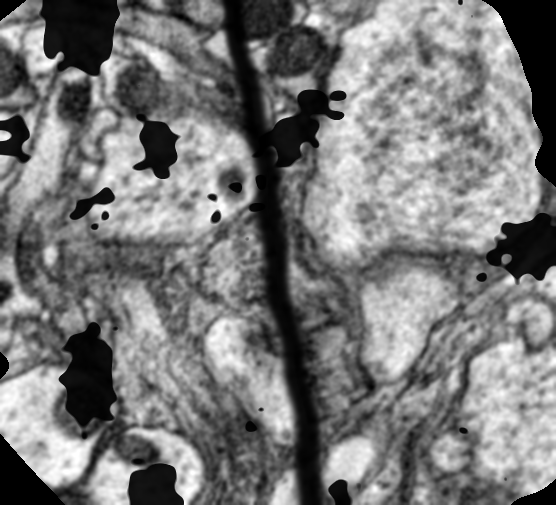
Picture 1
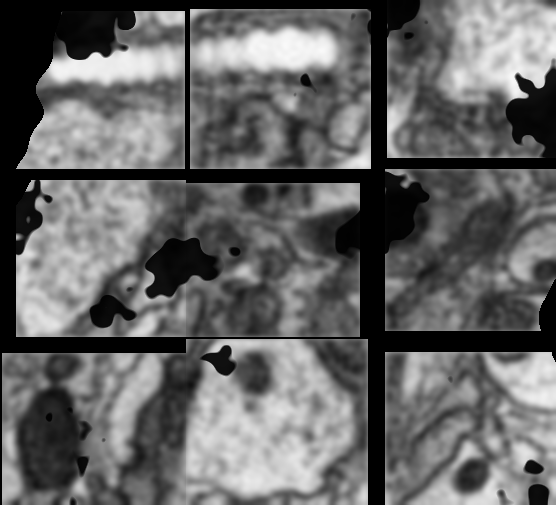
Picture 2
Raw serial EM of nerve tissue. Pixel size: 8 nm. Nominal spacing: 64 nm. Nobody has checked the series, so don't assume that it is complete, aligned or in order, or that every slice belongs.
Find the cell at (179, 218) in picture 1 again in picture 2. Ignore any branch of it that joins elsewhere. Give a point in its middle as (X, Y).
(263, 414)

